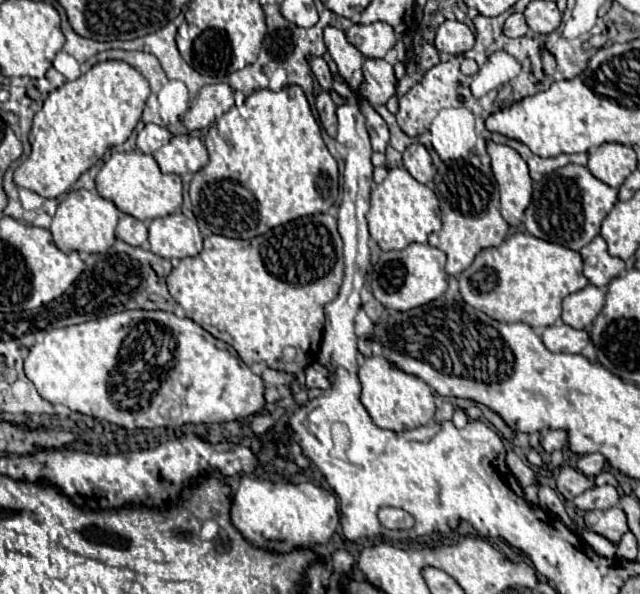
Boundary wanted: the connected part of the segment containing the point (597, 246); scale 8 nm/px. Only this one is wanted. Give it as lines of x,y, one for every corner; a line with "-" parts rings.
596,235
592,239
592,243
588,243
586,247
580,249
582,261
584,261
584,275
586,279
600,287
602,291
606,289
606,285
618,277
624,271
624,261
618,257
612,257
606,249
606,241
602,239
602,235

